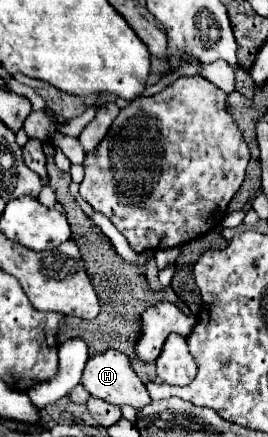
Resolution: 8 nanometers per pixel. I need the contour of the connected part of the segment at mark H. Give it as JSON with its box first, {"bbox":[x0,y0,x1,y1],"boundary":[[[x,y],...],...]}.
{"bbox":[80,350,150,410],"boundary":[[[106,350],[106,352],[98,352],[98,354],[92,354],[86,362],[86,368],[84,368],[84,374],[82,374],[82,380],[80,384],[96,398],[102,398],[114,406],[132,406],[136,410],[144,408],[144,404],[150,402],[150,396],[148,392],[144,392],[144,384],[142,380],[134,374],[132,366],[130,366],[130,360],[126,354],[122,352],[116,352],[116,350]]]}

